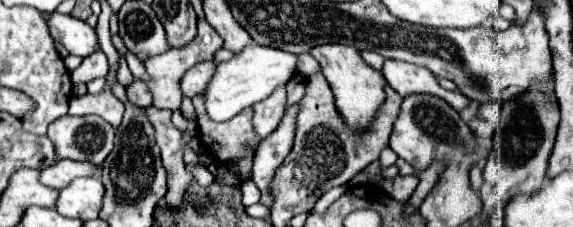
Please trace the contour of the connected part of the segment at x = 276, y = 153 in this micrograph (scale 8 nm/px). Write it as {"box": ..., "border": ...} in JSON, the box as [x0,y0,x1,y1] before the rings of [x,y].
{"box":[251,104,298,210],"border":[[[293,104],[279,126],[271,132],[271,136],[265,136],[263,142],[259,144],[255,152],[255,164],[253,164],[253,176],[251,180],[261,192],[261,204],[271,210],[273,206],[273,196],[271,196],[271,180],[275,176],[275,168],[287,158],[293,146],[293,136],[295,136],[295,118],[297,118],[298,105]]]}

